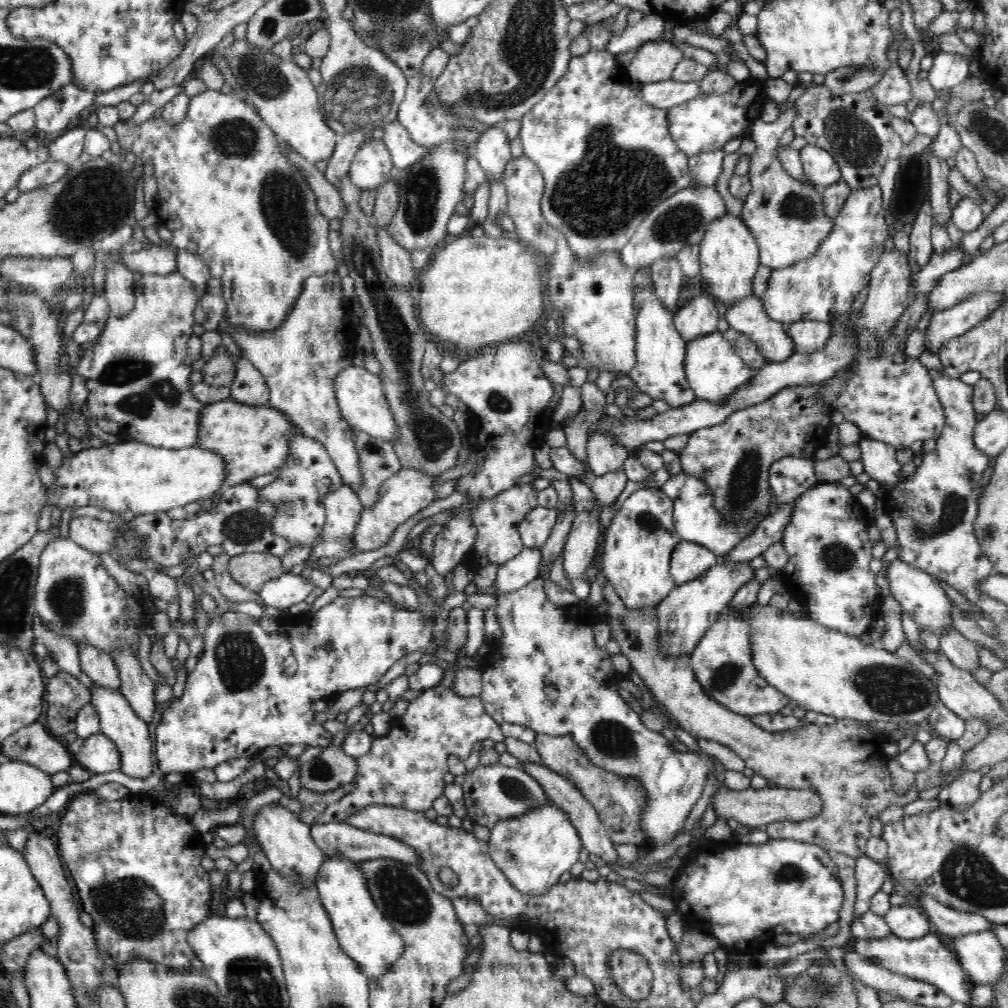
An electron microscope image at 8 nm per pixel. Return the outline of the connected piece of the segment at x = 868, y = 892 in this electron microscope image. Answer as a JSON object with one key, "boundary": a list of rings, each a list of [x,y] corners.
{"boundary":[[[866,854],[856,857],[855,861],[857,888],[854,918],[858,918],[870,910],[872,896],[882,891],[882,886],[889,873],[884,864]]]}

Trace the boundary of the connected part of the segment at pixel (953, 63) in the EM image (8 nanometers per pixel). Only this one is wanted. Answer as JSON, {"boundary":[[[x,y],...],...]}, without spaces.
{"boundary":[[[940,50],[934,55],[933,65],[928,71],[927,79],[936,90],[950,90],[968,79],[969,66],[968,57]]]}

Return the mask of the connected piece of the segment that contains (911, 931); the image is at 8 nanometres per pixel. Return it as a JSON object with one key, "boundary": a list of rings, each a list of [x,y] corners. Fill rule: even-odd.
{"boundary":[[[897,905],[883,916],[892,935],[903,939],[919,939],[930,932],[932,923],[928,915],[916,905]]]}

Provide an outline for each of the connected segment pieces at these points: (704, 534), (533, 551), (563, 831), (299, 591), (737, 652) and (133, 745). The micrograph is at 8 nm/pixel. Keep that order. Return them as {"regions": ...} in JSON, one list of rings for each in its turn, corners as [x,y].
{"regions":[[[[682,471],[677,475],[672,475],[662,486],[662,491],[673,500],[673,521],[676,533],[682,541],[695,542],[704,545],[715,552],[719,557],[728,554],[736,544],[740,544],[744,538],[748,538],[750,533],[759,525],[762,517],[750,521],[745,527],[744,523],[726,521],[718,509],[714,507],[714,495],[708,489],[706,481],[688,475]]],[[[524,547],[520,554],[499,565],[493,583],[496,587],[495,596],[514,592],[538,577],[540,560],[542,560],[542,549]]],[[[551,801],[514,818],[504,818],[490,828],[487,852],[516,891],[541,896],[578,862],[581,840],[567,813]]],[[[285,572],[266,582],[259,590],[259,598],[266,606],[288,610],[308,598],[315,586],[302,575]]],[[[754,605],[742,610],[722,609],[721,616],[710,626],[706,636],[702,636],[700,644],[694,648],[694,652],[691,654],[692,671],[705,693],[732,712],[747,716],[779,713],[790,702],[790,698],[760,677],[752,663],[752,643],[750,643],[750,612],[752,612],[752,608]]],[[[94,685],[91,703],[95,706],[101,722],[100,733],[110,738],[121,755],[120,770],[134,778],[148,778],[157,772],[154,767],[152,755],[152,740],[148,731],[148,723],[136,715],[136,711],[130,707],[130,703],[121,692],[113,692],[102,686]]]]}

